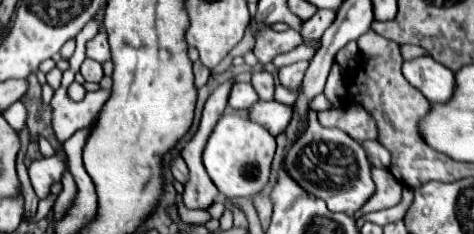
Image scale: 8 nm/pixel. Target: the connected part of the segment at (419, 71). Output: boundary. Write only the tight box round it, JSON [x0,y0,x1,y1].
[402,56,454,102]

